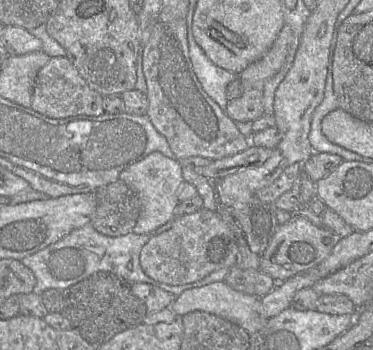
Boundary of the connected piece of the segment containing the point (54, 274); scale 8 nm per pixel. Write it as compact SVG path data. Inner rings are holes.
M86 224L72 230L61 240L23 258L21 262L34 273L36 291L39 293L47 289L64 290L96 272L110 272L130 284L134 282L149 283L174 296L178 296L190 288L225 281L225 276L229 270L226 268L211 272L199 281L183 285L168 285L150 278L145 274L139 262L140 251L150 238L151 234L137 234L134 232L110 237L95 230L91 224Z

